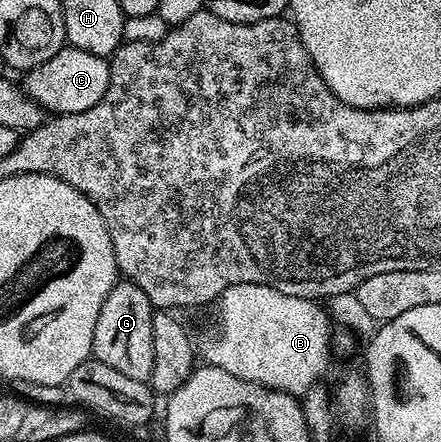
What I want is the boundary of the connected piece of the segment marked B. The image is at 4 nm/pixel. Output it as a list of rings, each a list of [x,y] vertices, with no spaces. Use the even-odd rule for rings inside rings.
[[[238,283],[220,294],[215,309],[216,330],[198,345],[199,356],[207,364],[218,365],[238,379],[246,379],[250,383],[264,385],[268,389],[289,393],[297,399],[302,398],[316,381],[325,376],[323,373],[328,369],[329,343],[334,325],[328,316],[327,308],[319,300],[282,295],[282,291],[274,291],[274,287],[258,283]]]

